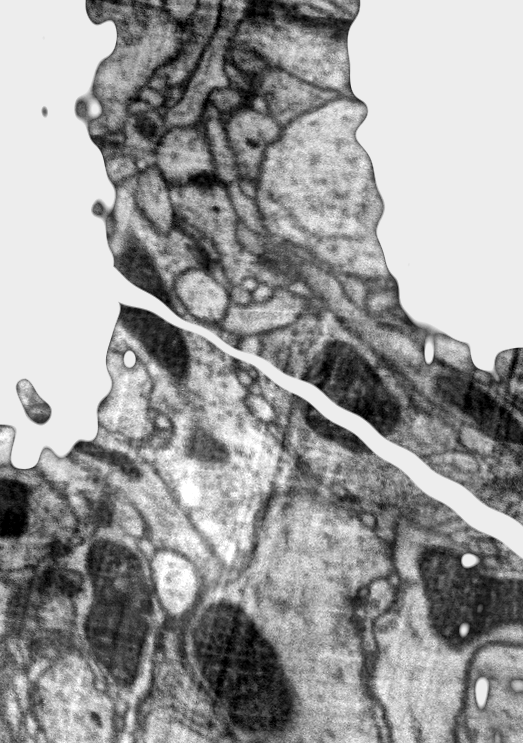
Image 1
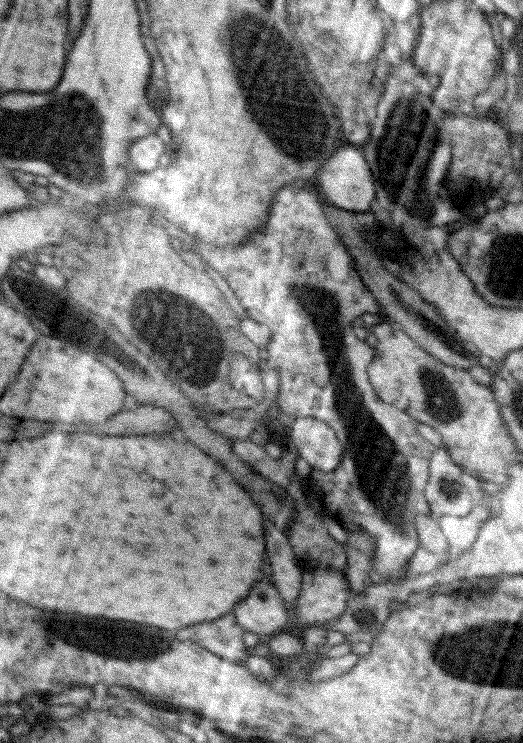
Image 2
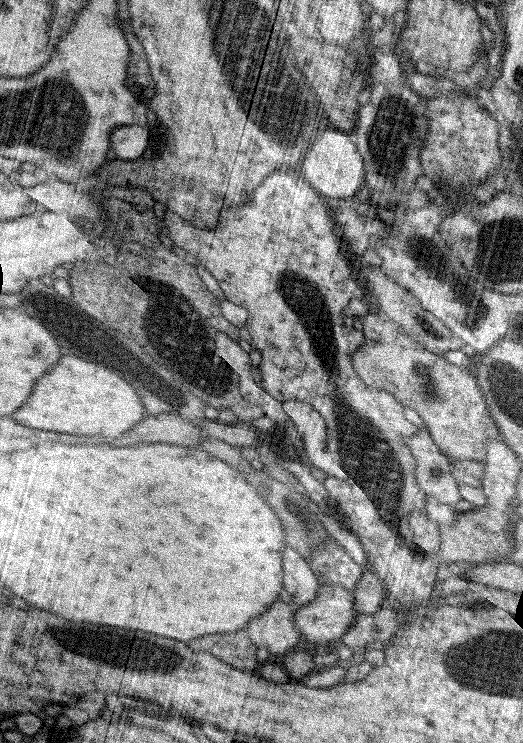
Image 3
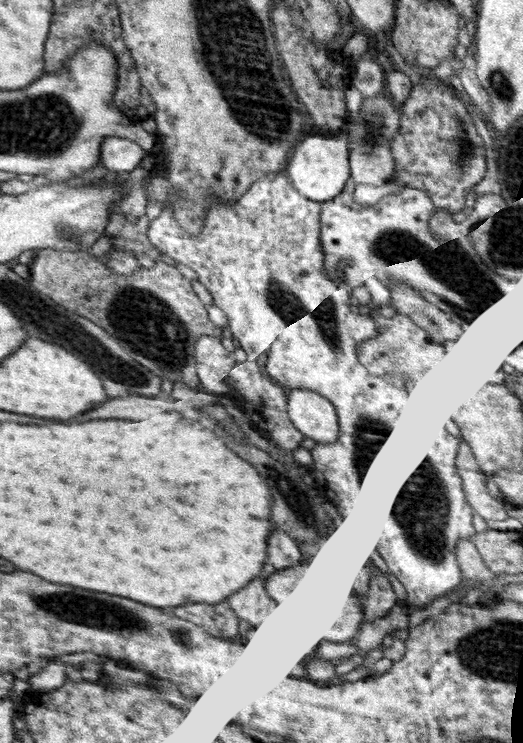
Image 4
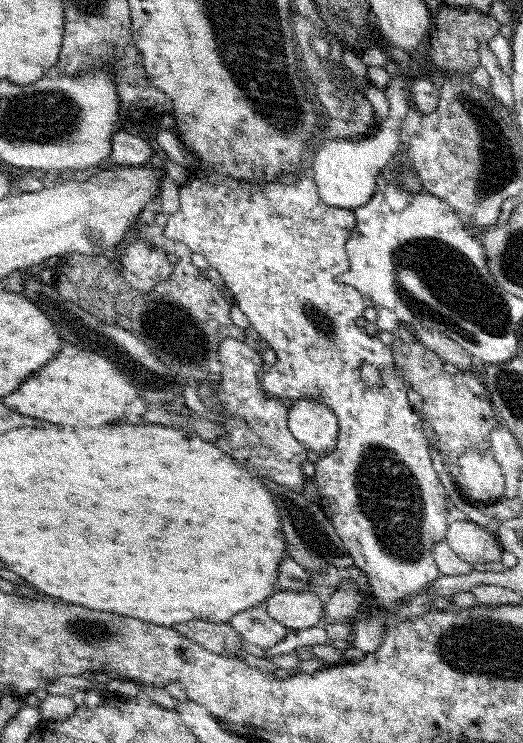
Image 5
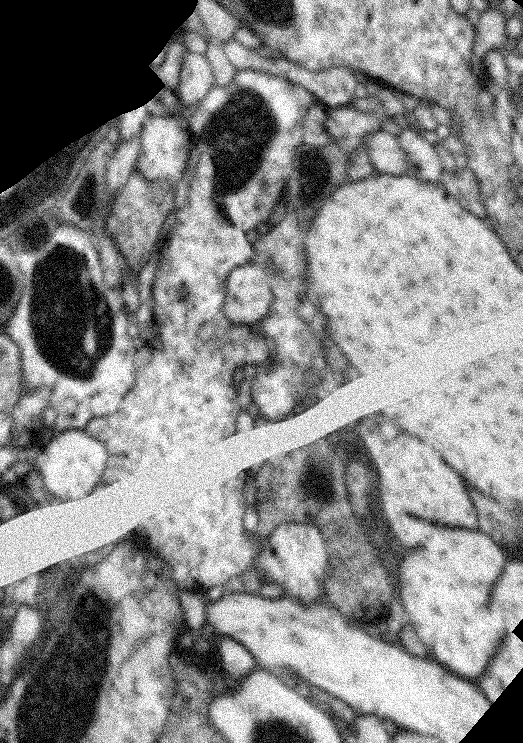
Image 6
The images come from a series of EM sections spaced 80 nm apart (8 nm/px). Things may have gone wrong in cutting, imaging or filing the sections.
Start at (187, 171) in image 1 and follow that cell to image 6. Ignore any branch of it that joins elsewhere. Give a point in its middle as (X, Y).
(386, 155)

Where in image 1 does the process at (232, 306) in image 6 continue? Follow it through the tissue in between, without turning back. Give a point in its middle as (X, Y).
(206, 301)

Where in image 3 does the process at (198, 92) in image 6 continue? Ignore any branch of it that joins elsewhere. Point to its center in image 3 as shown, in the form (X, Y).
(480, 535)

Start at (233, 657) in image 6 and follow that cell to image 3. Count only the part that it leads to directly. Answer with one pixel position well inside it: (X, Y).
(130, 142)

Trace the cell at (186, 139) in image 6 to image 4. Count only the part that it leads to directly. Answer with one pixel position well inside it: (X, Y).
(516, 486)

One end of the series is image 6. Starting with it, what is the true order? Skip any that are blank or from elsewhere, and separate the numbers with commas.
6, 5, 4, 3, 2, 1

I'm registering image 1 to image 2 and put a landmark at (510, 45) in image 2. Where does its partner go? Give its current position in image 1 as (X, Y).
(27, 723)

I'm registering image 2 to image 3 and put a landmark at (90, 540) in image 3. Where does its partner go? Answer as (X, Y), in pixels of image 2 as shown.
(76, 528)

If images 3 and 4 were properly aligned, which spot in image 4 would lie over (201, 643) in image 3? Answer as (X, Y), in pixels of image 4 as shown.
(184, 613)

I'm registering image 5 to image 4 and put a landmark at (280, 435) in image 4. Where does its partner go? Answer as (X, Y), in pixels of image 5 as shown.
(283, 453)

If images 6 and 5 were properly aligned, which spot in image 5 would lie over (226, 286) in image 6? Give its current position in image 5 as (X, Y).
(334, 406)

